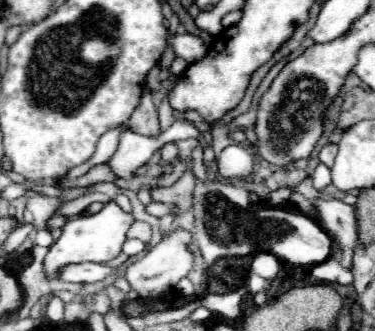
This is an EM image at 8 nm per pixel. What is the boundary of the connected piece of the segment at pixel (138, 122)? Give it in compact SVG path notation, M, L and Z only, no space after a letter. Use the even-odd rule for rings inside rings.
M145 90L141 104L135 108L135 112L131 114L129 122L125 124L129 130L137 132L137 134L145 134L145 136L157 136L159 134L159 118L157 118L157 108L151 100L151 92Z

